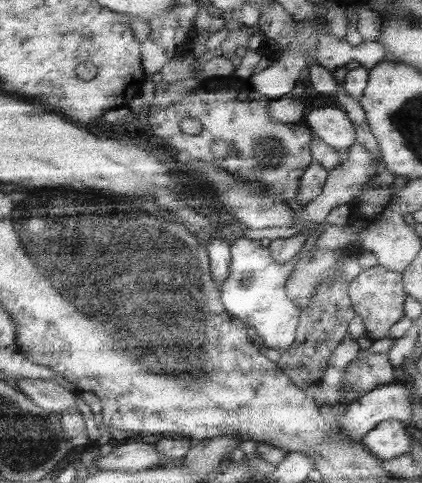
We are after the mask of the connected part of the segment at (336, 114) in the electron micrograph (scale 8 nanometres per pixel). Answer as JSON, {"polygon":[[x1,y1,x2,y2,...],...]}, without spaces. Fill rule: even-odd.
{"polygon":[[335,107,313,109,305,115,307,127,315,133,315,139,337,151,347,151,355,145,355,125,345,111]]}

